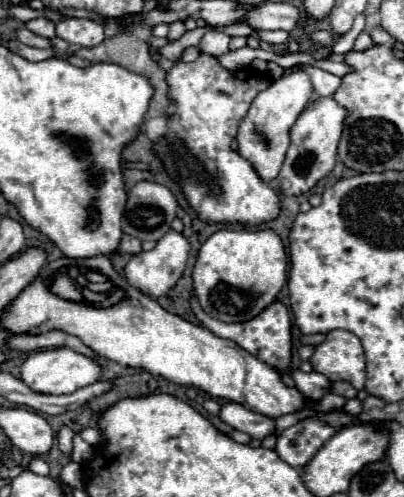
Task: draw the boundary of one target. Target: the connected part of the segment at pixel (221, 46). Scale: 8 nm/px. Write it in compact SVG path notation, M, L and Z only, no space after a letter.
M207 30L199 46L200 53L213 56L229 52L229 36L221 30Z

